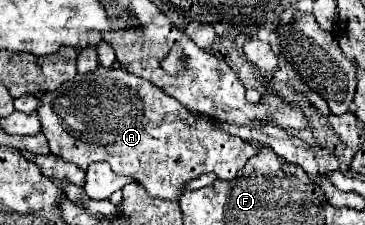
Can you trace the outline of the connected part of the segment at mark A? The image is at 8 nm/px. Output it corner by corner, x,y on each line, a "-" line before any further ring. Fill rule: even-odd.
100,65
96,71
92,71
92,73
88,73
88,75
80,75
80,73
78,73
72,81
66,81
58,91
42,93
40,99
42,99
42,103
40,103
40,107
38,107
38,117
40,117
40,121
42,121
42,133
46,135
46,139
48,139
48,143
50,143
50,153
52,153
52,155
62,157
62,159
68,161
68,163
74,163
74,165
78,165
80,169
86,169
86,167
88,167
90,163
94,163
94,161
106,161
106,163
110,163
110,167
112,167
114,173
136,177
136,181
148,191
148,195
150,195
150,197
158,197
158,199
178,201
180,195
184,193
184,187
186,187
190,181
194,181
196,177
204,175
204,173
216,173
218,179
232,179
232,177
236,175
236,171
246,165
246,161
248,161
250,157
254,157
256,153
260,153
260,147
250,145
250,143
246,143
244,139
240,139
240,137
236,137
236,135
230,135
230,133
226,133
226,131
220,131
220,127
214,125
214,119
212,119
210,115
202,115
202,113
188,111
184,105
180,105
180,101
168,97
168,95
166,95
164,91
160,91
156,85
152,85
150,81
146,81
146,79
142,79
142,77
138,77
138,75
128,73
128,71
122,69
122,67
104,67
104,65

